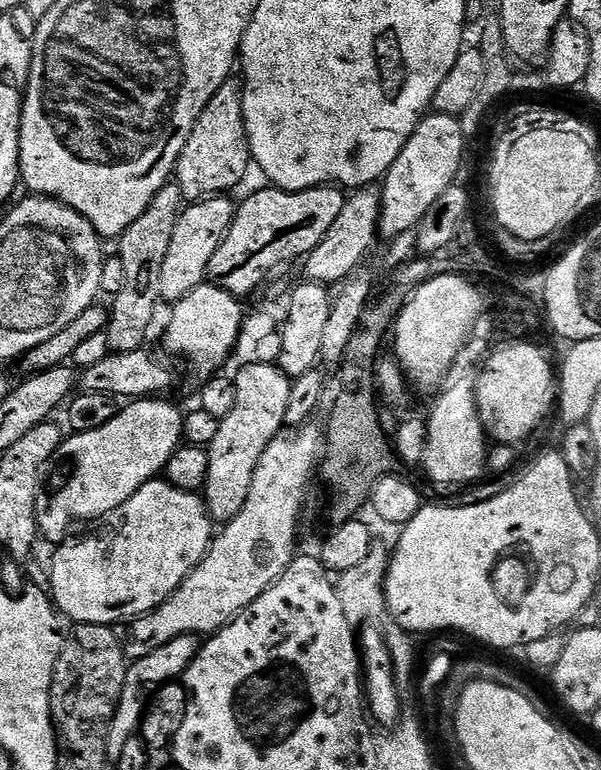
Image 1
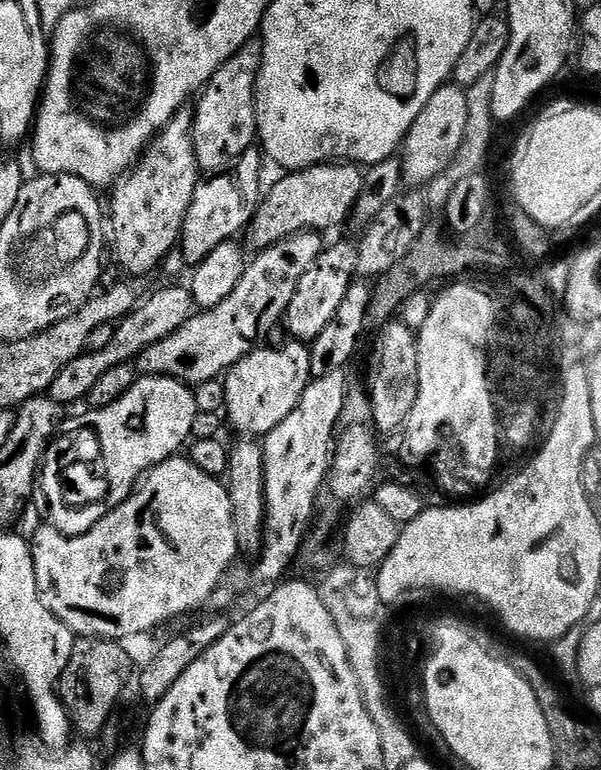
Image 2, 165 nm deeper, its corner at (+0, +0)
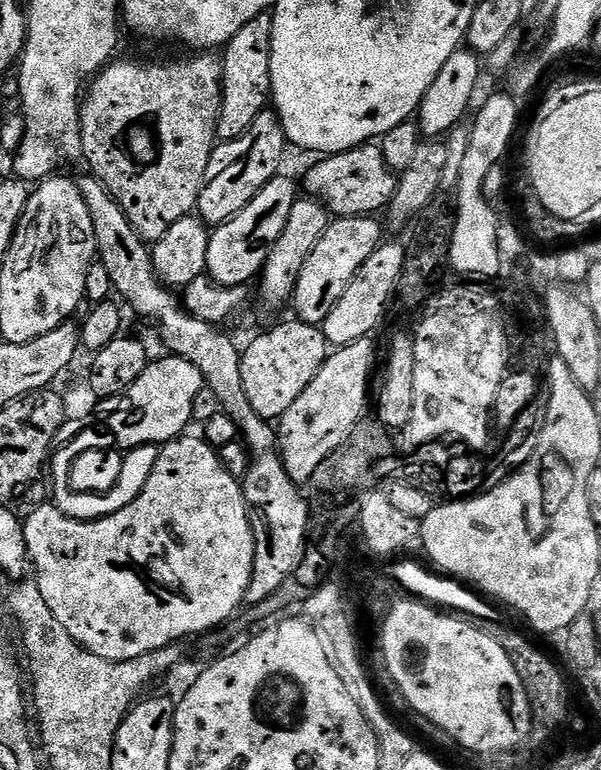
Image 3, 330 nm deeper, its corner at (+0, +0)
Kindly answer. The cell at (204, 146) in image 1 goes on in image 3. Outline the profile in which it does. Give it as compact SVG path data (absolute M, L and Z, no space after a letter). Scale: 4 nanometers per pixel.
M268 12L258 14L258 18L246 22L234 38L222 49L224 78L220 113L216 119L216 139L220 142L239 141L254 126L254 118L266 110L272 95L272 18Z

